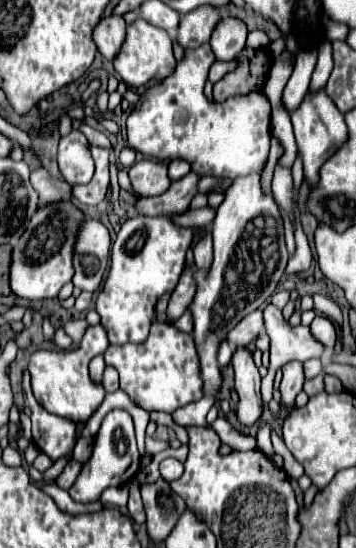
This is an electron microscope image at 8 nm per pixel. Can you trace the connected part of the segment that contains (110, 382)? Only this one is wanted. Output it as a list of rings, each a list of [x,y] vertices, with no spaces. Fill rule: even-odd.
[[[106,366],[102,385],[107,393],[112,393],[119,389],[119,375],[115,368]]]

